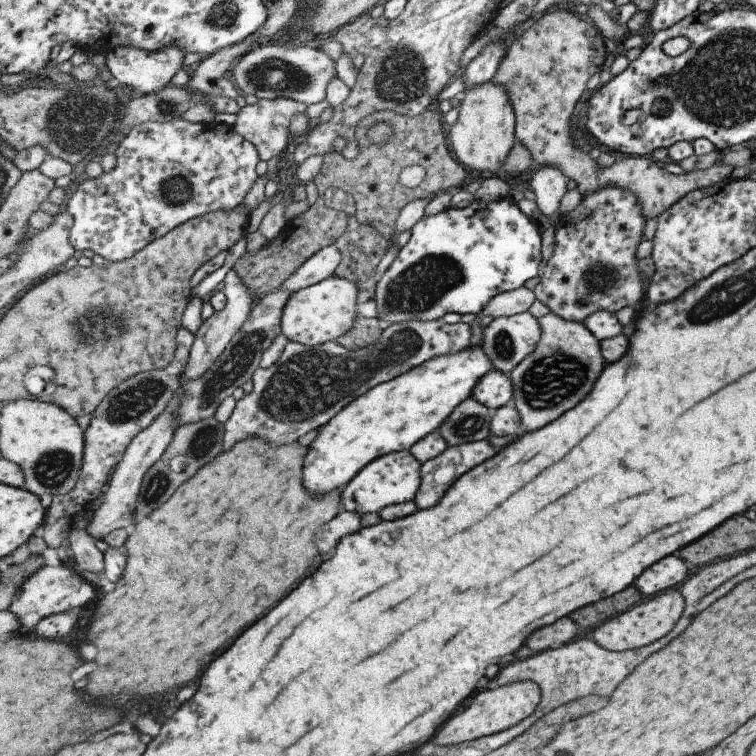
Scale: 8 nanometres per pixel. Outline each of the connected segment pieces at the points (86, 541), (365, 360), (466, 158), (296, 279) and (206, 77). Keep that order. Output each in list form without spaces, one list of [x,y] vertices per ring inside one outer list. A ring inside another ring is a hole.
[[[87,528],[72,529],[69,541],[77,570],[85,570],[85,572],[93,572],[93,574],[105,574],[104,552],[97,548],[96,540]]]
[[[442,319],[436,321],[405,321],[396,325],[385,325],[379,340],[367,348],[348,349],[333,341],[317,347],[294,343],[287,343],[278,362],[270,369],[259,367],[252,379],[253,390],[239,399],[231,418],[225,423],[226,435],[224,436],[225,450],[235,448],[235,444],[246,441],[247,438],[267,438],[275,446],[292,445],[301,436],[309,434],[311,430],[322,428],[335,415],[338,415],[349,403],[362,397],[366,392],[381,383],[393,380],[411,369],[425,364],[431,359],[460,353],[467,349],[471,340],[471,326],[469,324],[445,324]]]
[[[491,79],[469,89],[460,100],[458,119],[447,133],[453,153],[473,176],[497,176],[503,172],[502,164],[506,163],[517,142],[516,112],[510,94],[501,83]]]
[[[334,245],[322,248],[291,274],[290,278],[282,284],[282,290],[294,293],[333,277],[335,270],[341,264],[341,258],[343,258],[341,252]]]
[[[257,32],[242,40],[242,43],[232,44],[230,47],[222,48],[222,51],[214,52],[206,59],[201,58],[195,74],[188,82],[192,92],[200,92],[203,95],[227,96],[227,98],[239,98],[237,86],[227,78],[227,72],[234,68],[235,58],[240,59],[251,48],[251,44],[260,36]]]

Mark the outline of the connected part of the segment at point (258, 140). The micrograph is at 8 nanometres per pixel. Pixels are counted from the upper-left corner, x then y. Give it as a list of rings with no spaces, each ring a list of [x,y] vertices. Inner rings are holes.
[[[285,97],[260,99],[252,105],[245,105],[240,108],[240,111],[236,114],[235,130],[243,138],[252,142],[258,148],[261,159],[270,164],[271,161],[281,157],[285,152],[285,148],[289,146],[291,120],[297,115],[307,112],[309,103],[310,101],[302,103]]]

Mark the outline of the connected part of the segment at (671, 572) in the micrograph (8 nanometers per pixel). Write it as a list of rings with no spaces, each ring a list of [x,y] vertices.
[[[665,556],[663,560],[657,560],[657,564],[651,564],[643,574],[639,574],[637,580],[633,580],[633,586],[646,597],[652,597],[667,589],[677,588],[686,578],[687,568],[683,562],[675,556]]]

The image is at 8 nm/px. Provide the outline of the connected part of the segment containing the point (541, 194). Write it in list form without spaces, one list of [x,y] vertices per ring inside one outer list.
[[[543,165],[532,174],[530,186],[535,194],[535,201],[541,213],[545,217],[555,217],[557,222],[560,216],[556,212],[558,211],[559,200],[561,200],[561,196],[567,190],[567,178],[555,165]]]

